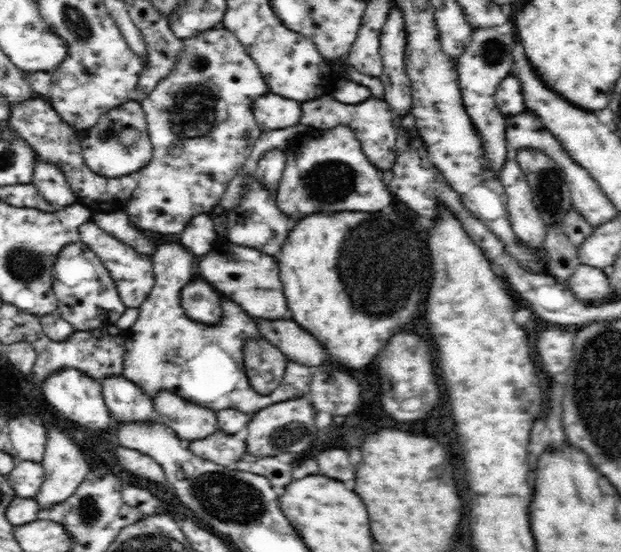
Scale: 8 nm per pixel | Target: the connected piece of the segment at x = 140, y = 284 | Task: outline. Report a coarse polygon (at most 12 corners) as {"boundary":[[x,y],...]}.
{"boundary":[[80,225],[80,241],[109,272],[125,308],[139,308],[155,283],[152,258]]}

